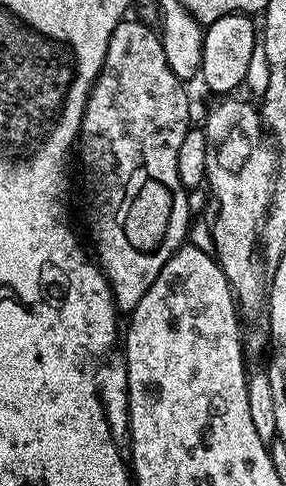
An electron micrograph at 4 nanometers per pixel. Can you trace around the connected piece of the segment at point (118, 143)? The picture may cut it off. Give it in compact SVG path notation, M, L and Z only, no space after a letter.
M125 18L121 20L120 25L110 34L110 46L106 50L106 58L104 59L104 65L102 70L98 74L98 78L94 82L92 87L92 93L88 96L88 105L84 111L84 117L82 118L82 126L80 127L80 135L78 137L78 153L80 152L80 168L84 171L84 196L88 199L88 232L92 235L92 244L96 247L94 251L95 259L98 261L100 269L104 271L104 277L108 280L108 285L112 288L112 295L116 297L116 307L121 313L131 313L133 308L138 306L138 302L142 302L142 294L146 294L146 290L150 290L150 286L154 286L155 279L158 278L158 274L161 273L162 268L166 266L166 262L169 262L171 256L175 254L185 243L186 237L190 232L190 219L188 220L188 196L190 196L189 189L182 186L182 178L178 178L178 150L182 146L182 138L186 138L190 127L190 121L188 121L188 92L185 85L174 74L174 70L170 70L170 62L166 62L166 50L162 46L157 29L149 26L147 23L141 22L139 19Z

